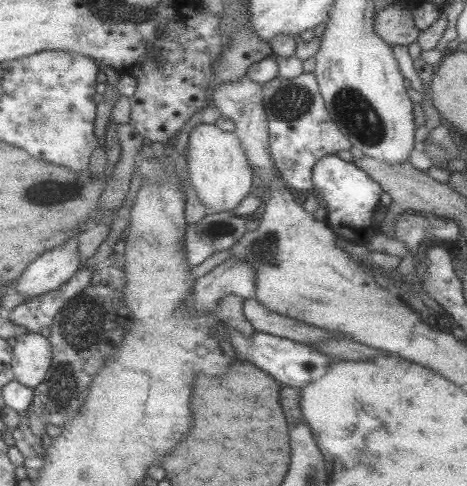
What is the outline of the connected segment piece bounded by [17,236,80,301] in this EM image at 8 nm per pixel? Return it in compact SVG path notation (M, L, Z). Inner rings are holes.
M73 236L63 246L55 247L39 255L32 262L17 283L18 290L25 295L25 300L57 290L78 271L78 239Z

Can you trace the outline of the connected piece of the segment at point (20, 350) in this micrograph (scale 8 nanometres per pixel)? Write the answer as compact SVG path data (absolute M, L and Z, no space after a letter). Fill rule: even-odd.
M25 333L16 339L13 369L16 379L37 388L47 376L54 359L50 337L40 333Z

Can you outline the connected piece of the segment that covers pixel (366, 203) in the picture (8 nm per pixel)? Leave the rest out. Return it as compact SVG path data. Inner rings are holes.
M330 154L322 156L312 167L311 184L315 194L325 203L325 224L337 237L357 245L365 245L379 231L374 213L379 208L381 187L371 180L359 166Z

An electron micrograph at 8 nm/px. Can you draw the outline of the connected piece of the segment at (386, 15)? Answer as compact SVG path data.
M390 4L374 15L373 34L389 45L408 46L418 40L420 31L414 25L407 4Z

